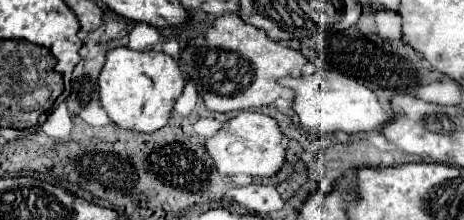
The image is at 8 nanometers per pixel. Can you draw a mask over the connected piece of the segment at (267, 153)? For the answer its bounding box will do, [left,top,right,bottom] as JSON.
[205,110,287,178]

